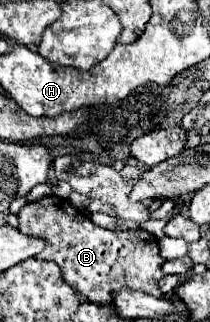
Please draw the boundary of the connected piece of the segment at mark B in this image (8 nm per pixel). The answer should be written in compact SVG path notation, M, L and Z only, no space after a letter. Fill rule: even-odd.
M27 203L19 213L19 231L33 237L43 237L47 247L39 253L41 261L55 261L61 267L63 279L77 293L95 303L111 303L111 297L121 287L137 289L153 297L161 297L157 287L163 277L157 239L145 229L103 229L79 213L71 203Z

